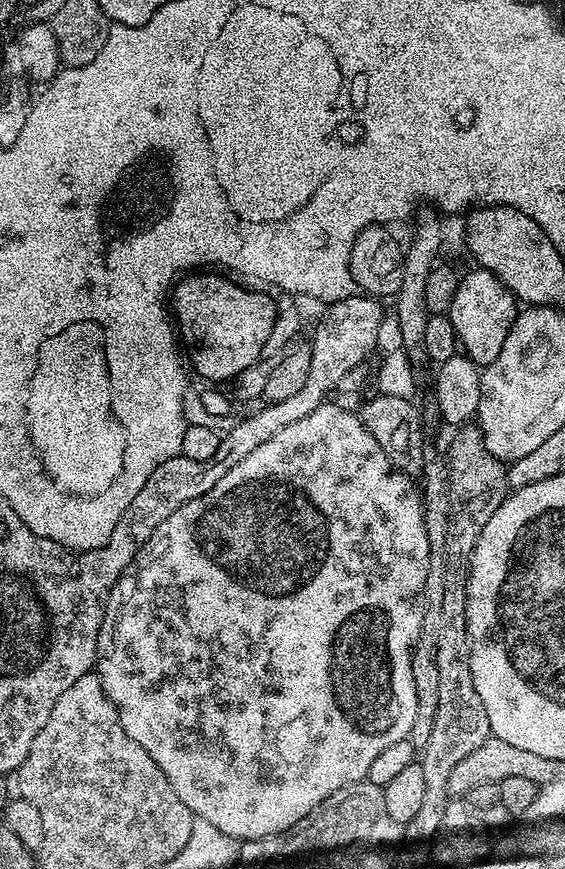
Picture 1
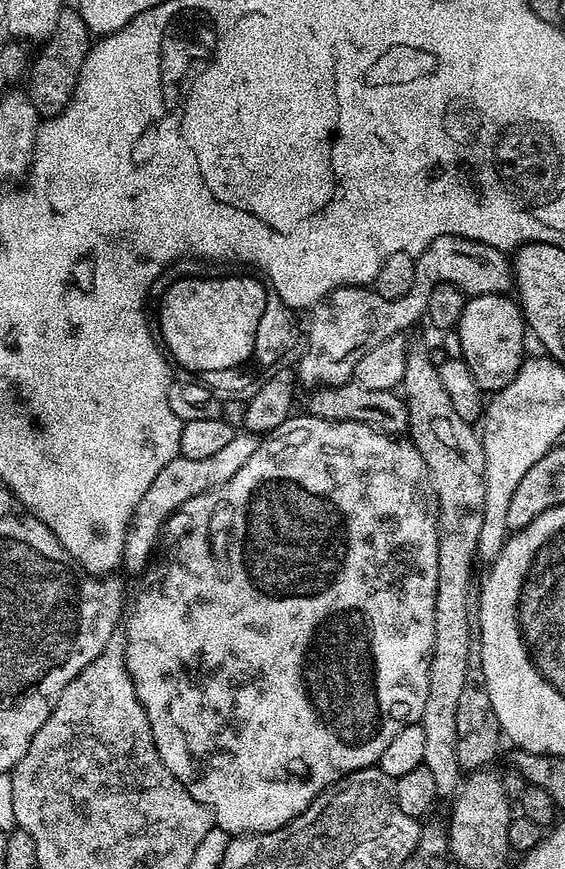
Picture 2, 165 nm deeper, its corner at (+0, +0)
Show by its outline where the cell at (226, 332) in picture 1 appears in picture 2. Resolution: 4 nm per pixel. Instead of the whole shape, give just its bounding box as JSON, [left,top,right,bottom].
[158,274,269,373]

